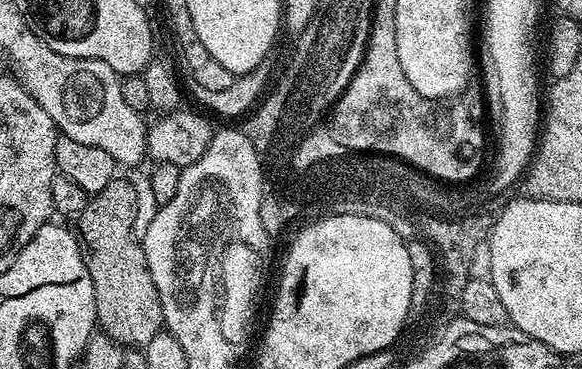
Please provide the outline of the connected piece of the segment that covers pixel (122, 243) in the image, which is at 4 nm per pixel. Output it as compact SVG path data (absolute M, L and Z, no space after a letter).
M116 177L108 185L104 185L104 189L93 192L86 200L86 207L76 217L76 234L78 242L82 249L82 260L86 262L88 273L92 277L92 289L96 297L96 309L98 310L97 326L101 328L105 334L114 339L117 343L124 343L128 347L135 349L144 349L148 345L148 341L152 341L152 337L163 334L164 324L162 322L162 306L160 305L160 297L156 293L156 285L152 281L152 273L148 269L148 257L144 257L144 249L142 248L142 240L139 232L134 230L136 225L136 209L138 202L136 201L136 189L131 185L129 178Z

